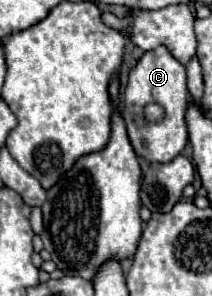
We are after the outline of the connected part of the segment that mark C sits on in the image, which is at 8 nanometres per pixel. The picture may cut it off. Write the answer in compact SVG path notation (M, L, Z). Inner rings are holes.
M165 46L145 52L143 58L137 62L137 66L129 72L129 84L125 88L123 98L123 120L127 126L127 136L137 156L141 156L147 162L167 164L181 154L181 150L187 144L187 124L185 124L187 102L189 102L189 90L187 90L185 66L179 64ZM153 102L163 106L165 110L165 118L161 122L149 122L143 114L143 108Z

